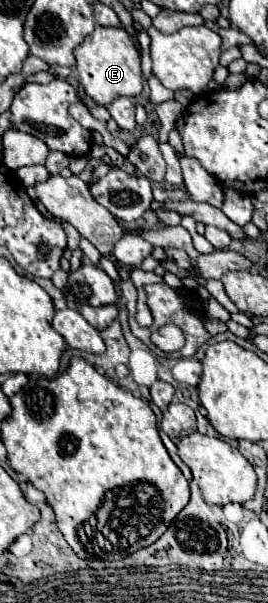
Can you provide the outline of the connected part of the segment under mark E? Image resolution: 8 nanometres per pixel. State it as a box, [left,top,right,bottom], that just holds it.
[75,27,143,105]

